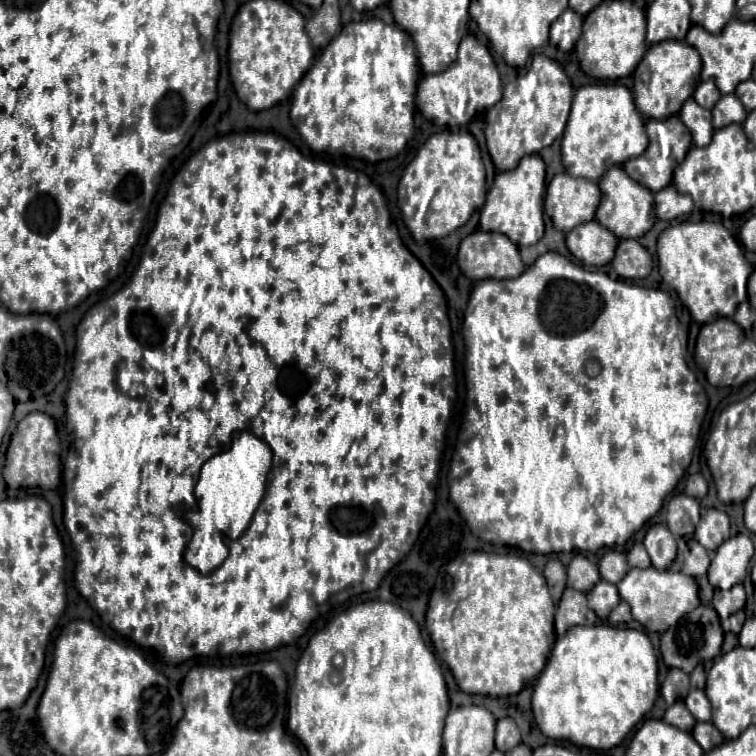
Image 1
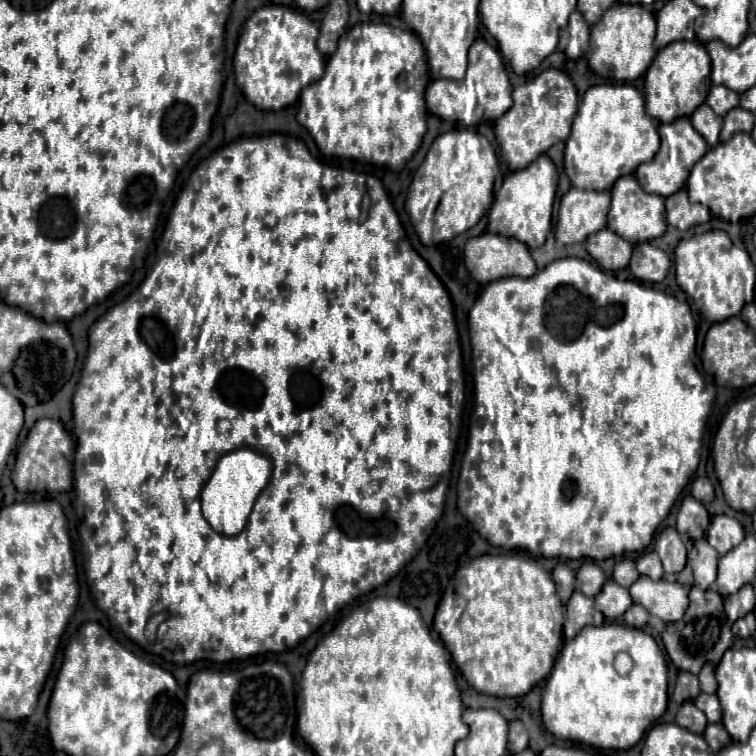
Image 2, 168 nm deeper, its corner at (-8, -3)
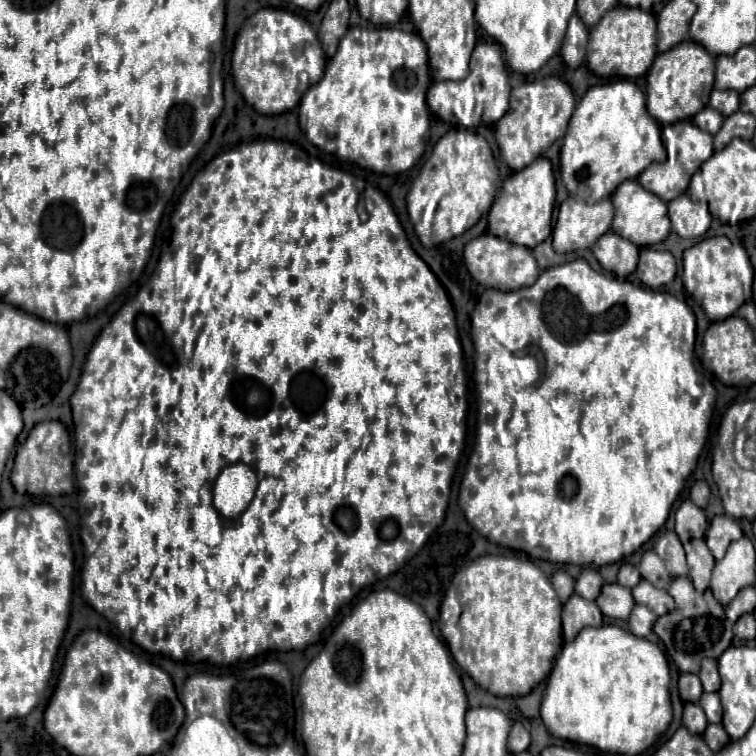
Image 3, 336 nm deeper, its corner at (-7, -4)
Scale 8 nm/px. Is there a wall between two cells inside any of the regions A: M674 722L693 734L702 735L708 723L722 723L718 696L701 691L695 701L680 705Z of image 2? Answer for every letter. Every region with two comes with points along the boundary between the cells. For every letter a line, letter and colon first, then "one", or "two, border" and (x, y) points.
A: two, border (694, 701), (694, 705), (709, 722)

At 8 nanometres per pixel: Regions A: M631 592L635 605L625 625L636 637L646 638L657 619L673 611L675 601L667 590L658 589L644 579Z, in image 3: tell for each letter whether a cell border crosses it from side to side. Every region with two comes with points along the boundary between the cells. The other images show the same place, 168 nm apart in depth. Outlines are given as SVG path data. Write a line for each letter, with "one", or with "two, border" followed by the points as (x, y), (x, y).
A: two, border (635, 604), (644, 604), (658, 617)

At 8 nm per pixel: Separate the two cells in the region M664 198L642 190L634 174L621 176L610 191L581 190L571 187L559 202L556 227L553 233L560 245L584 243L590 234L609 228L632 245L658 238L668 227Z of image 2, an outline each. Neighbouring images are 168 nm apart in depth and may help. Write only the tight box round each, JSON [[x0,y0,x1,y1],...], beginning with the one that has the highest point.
[[606,174,668,245],[553,187,610,245]]

